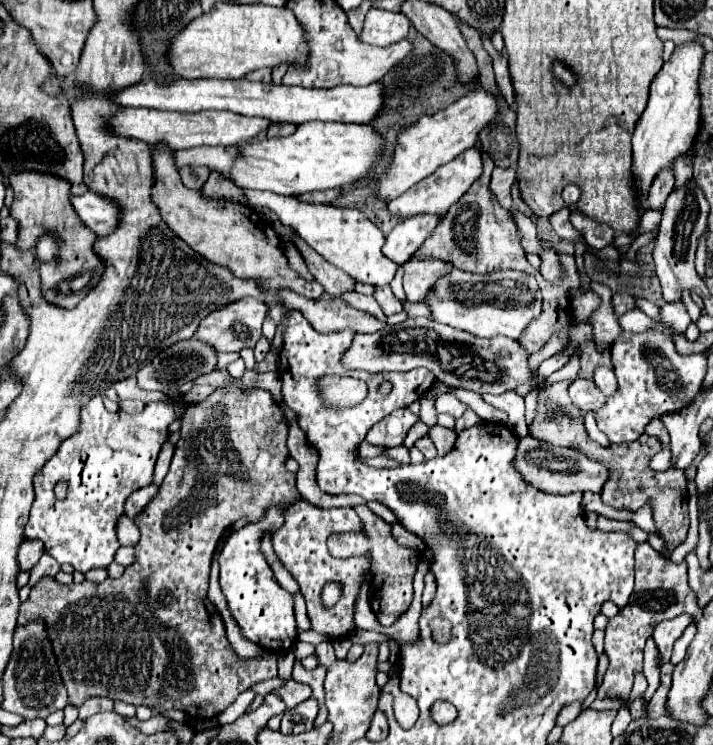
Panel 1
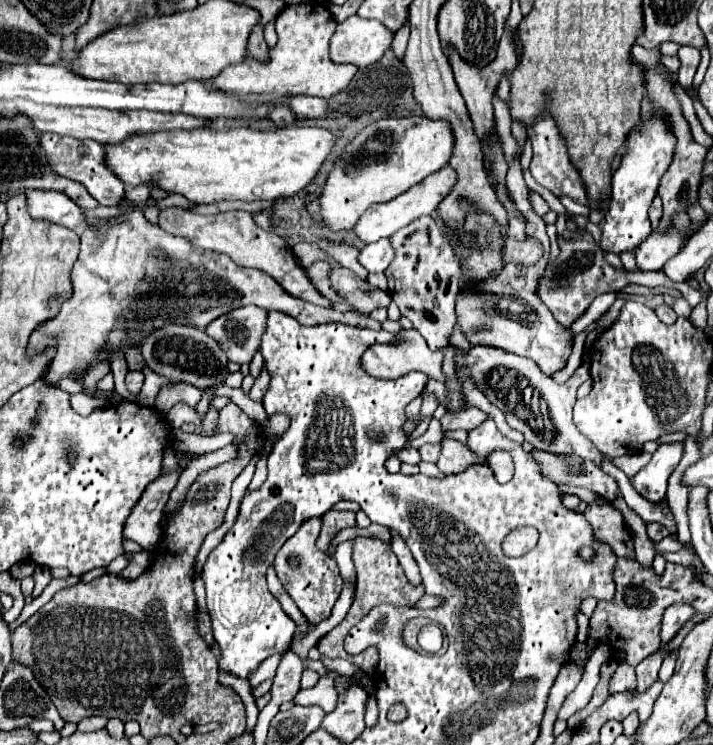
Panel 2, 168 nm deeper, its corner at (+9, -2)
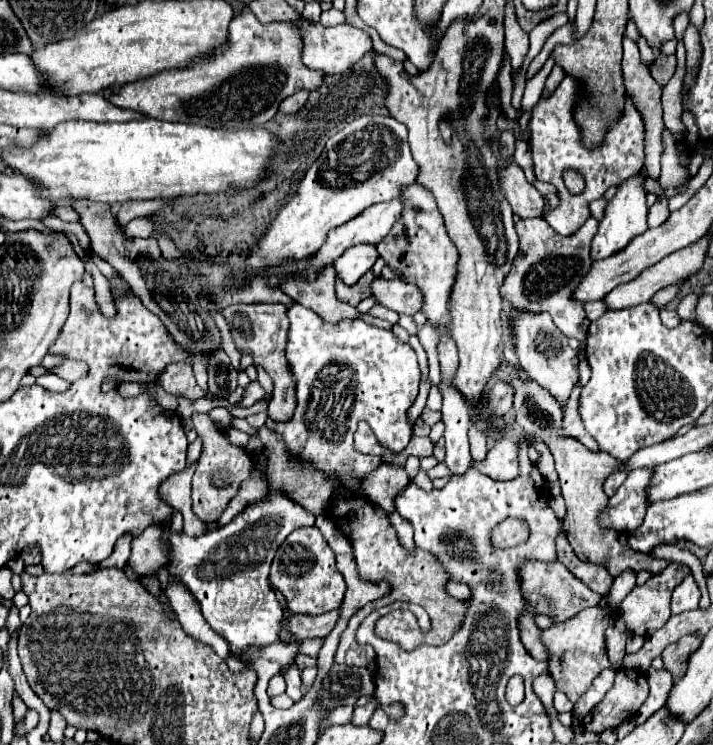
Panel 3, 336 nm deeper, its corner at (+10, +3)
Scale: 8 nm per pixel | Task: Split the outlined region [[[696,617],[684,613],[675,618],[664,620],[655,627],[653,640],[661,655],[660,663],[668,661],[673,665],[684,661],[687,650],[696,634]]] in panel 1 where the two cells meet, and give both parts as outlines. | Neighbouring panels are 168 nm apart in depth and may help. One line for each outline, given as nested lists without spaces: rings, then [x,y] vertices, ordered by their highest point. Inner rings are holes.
[[[684,613],[675,616],[675,618],[664,620],[655,627],[653,640],[656,641],[657,649],[661,655],[660,663],[667,663],[671,659],[675,642],[695,621],[694,614]]]
[[[692,623],[691,626],[688,626],[688,629],[685,630],[685,634],[682,634],[678,641],[675,642],[673,646],[673,653],[669,662],[673,665],[678,665],[678,663],[684,661],[684,657],[686,656],[687,650],[689,646],[691,646],[692,639],[696,634],[696,626],[695,623]]]

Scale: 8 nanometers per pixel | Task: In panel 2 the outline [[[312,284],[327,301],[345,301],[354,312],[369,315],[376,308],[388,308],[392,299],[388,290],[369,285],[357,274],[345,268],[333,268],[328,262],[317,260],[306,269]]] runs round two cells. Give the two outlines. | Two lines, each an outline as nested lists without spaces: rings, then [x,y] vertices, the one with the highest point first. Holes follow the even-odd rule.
[[[317,260],[311,264],[311,266],[306,269],[308,277],[310,277],[312,284],[318,288],[319,293],[323,297],[327,298],[327,301],[332,302],[342,302],[339,299],[334,288],[330,284],[330,271],[332,267],[328,262],[323,260]]]
[[[341,267],[331,269],[330,284],[339,299],[360,314],[369,315],[376,308],[388,308],[392,299],[388,290],[372,287],[351,270]]]

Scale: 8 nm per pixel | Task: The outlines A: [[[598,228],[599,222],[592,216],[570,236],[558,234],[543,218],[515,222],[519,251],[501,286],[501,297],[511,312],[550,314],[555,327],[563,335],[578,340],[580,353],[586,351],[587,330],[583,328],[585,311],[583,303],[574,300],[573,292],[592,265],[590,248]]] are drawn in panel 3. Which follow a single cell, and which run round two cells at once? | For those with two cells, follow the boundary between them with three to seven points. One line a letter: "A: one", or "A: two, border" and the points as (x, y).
A: one

